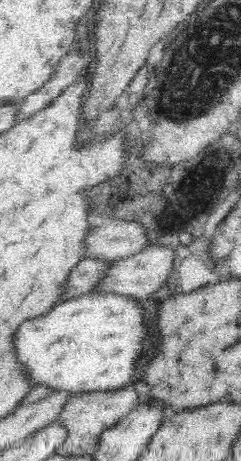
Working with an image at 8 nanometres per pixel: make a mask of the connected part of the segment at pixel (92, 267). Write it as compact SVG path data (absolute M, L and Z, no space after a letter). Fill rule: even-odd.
M93 259L78 260L78 263L68 270L63 279L63 290L59 299L62 302L68 301L91 291L91 287L99 280L101 271L109 265L110 262L102 263Z

